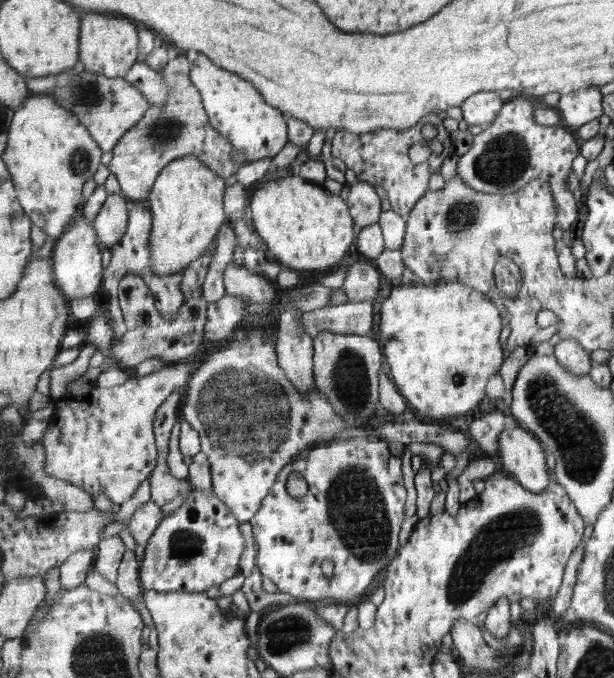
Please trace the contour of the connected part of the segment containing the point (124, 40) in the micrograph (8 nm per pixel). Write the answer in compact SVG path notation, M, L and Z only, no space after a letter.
M89 14L82 20L80 34L80 61L86 66L87 71L103 74L108 78L125 77L129 69L137 64L140 53L141 27L128 18L119 18L113 14Z

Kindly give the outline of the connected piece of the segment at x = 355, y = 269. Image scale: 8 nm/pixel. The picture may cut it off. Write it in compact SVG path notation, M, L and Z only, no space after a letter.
M355 263L349 269L343 290L349 303L373 301L381 290L381 272L373 264Z

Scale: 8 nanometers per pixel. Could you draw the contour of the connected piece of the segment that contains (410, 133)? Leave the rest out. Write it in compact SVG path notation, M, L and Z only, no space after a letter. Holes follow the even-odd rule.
M433 112L408 129L381 129L367 134L357 134L347 129L338 129L332 140L332 156L342 159L346 166L355 172L359 181L365 181L374 187L381 186L386 191L386 196L392 204L392 210L397 214L409 214L419 200L423 199L429 191L429 178L439 172L445 158L451 158L455 154L455 146L451 141L451 133L443 126ZM432 124L438 130L437 136L425 140L423 126ZM411 144L425 144L432 152L428 159L419 164L413 164L407 150L411 150Z

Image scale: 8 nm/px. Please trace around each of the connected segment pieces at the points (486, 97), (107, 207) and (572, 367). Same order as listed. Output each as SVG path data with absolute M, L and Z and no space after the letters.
M480 92L470 96L461 106L463 119L469 126L485 128L500 115L503 100L498 92Z
M109 194L103 208L94 219L95 230L101 243L115 247L125 237L129 225L131 201L125 194Z
M560 339L555 345L555 354L561 366L575 376L589 376L592 372L591 354L575 339Z

